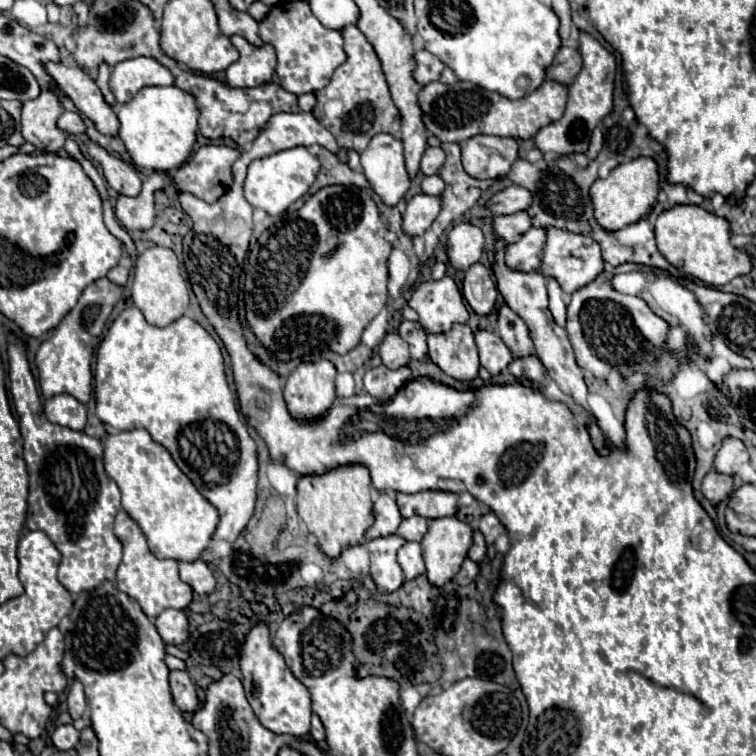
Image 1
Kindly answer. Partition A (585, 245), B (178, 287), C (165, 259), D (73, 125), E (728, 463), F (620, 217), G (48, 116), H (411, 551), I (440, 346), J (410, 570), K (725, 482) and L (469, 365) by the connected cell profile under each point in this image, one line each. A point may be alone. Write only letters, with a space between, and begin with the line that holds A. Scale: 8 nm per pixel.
A
B C
D
E
F
G
H J
I L
K

